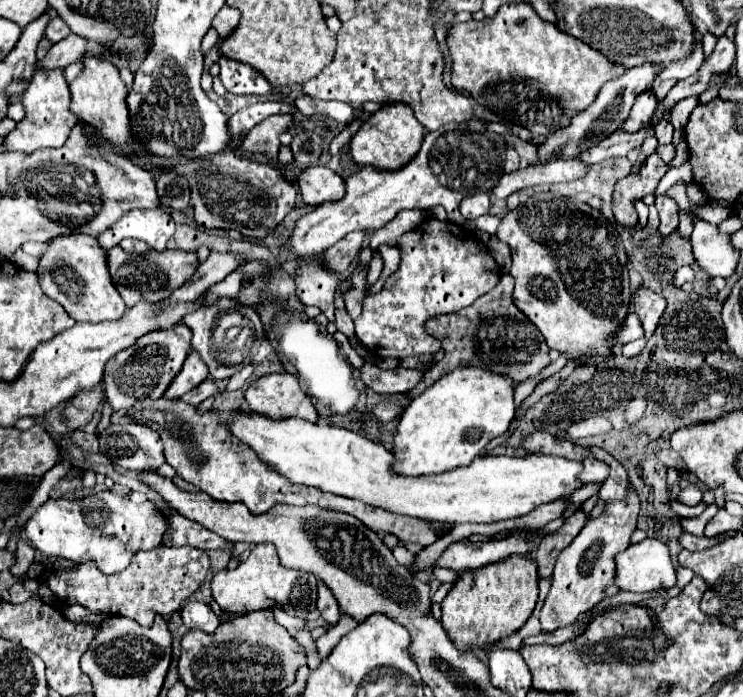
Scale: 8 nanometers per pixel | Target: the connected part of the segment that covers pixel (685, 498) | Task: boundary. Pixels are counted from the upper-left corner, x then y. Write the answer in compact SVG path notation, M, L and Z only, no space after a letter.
M690 483L688 485L688 488L682 489L678 493L678 501L688 505L688 506L695 506L702 500L702 493L697 488L697 486L694 483Z

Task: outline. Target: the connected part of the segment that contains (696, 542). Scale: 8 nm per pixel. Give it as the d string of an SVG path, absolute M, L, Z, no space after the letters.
M684 531L680 537L678 537L678 543L680 543L684 549L688 549L688 551L704 551L704 549L708 549L708 547L716 545L718 541L722 541L722 539L706 539L706 537L694 537L694 535L686 533L686 531Z

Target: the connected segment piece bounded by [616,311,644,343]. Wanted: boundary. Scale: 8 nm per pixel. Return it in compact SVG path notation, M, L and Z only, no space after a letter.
M630 311L628 317L626 317L626 321L624 321L624 325L620 327L620 331L618 331L618 335L616 335L616 341L618 341L618 343L628 343L628 341L640 339L640 337L644 337L642 325L640 325L636 313Z

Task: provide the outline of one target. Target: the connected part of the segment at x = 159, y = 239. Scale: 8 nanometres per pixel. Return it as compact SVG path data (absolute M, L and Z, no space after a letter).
M164 207L156 209L132 209L124 213L114 225L110 225L100 237L100 245L110 249L124 237L136 237L146 241L152 249L166 249L174 235L174 219Z

